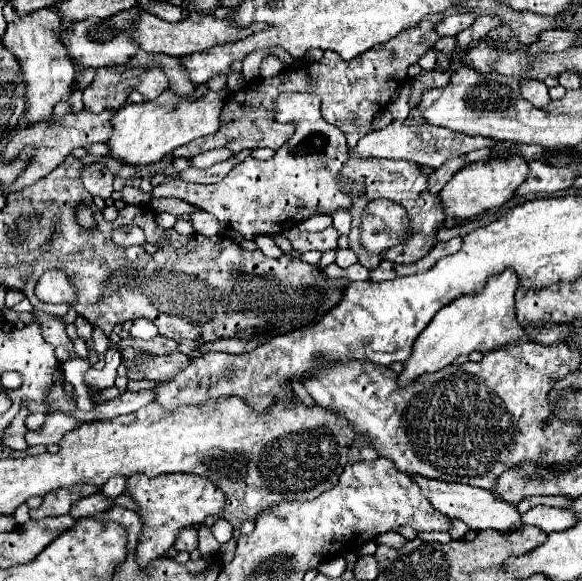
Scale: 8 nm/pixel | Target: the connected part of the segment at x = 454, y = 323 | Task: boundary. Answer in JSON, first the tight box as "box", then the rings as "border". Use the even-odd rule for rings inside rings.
{"box":[398,270,526,388],"border":[[[504,270],[502,276],[488,280],[486,290],[476,296],[460,296],[448,306],[444,306],[432,322],[422,330],[412,346],[410,358],[404,362],[404,370],[398,376],[398,386],[406,388],[410,382],[418,380],[422,374],[438,372],[444,366],[452,364],[458,356],[468,356],[470,352],[490,352],[506,344],[518,342],[526,336],[524,328],[518,326],[514,314],[514,292],[518,288],[518,276],[512,270]]]}

